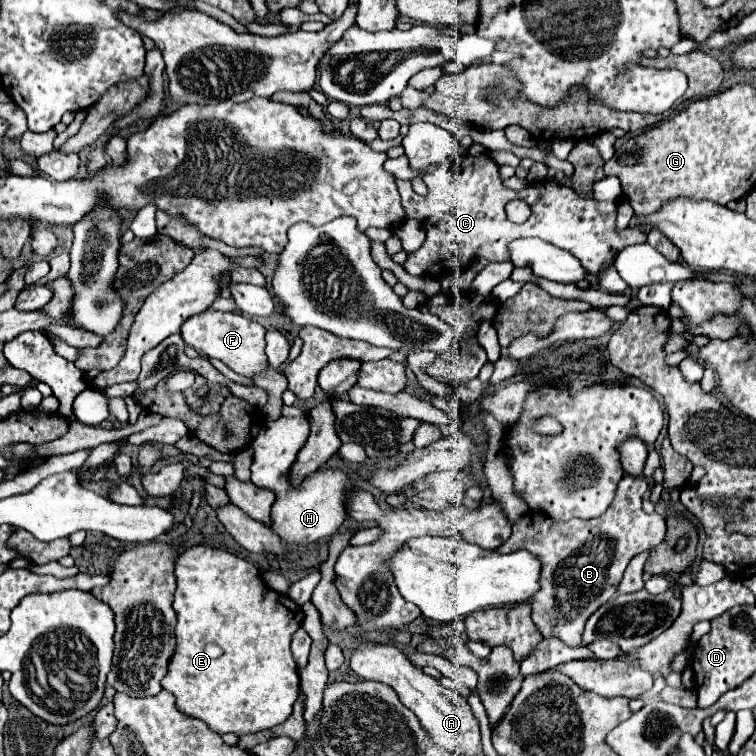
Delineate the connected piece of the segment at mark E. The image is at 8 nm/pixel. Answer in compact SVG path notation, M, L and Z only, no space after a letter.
M214 546L188 548L176 562L176 580L178 580L178 588L174 592L174 610L176 610L176 616L178 616L176 652L170 658L168 674L162 678L162 688L176 696L176 708L180 708L180 712L184 712L186 716L192 716L192 718L198 718L198 720L206 722L208 728L212 728L218 734L232 732L236 736L244 736L244 734L268 730L276 724L282 724L292 714L292 704L296 702L296 698L300 694L300 676L298 676L298 666L296 666L296 662L292 658L292 652L290 652L290 642L292 642L292 634L302 624L302 618L304 618L302 608L296 602L292 602L286 594L278 594L272 588L268 588L262 580L260 570L254 564L230 554L228 550L214 548Z

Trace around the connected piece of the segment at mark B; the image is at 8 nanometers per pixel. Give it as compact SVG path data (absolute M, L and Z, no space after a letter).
M624 476L616 488L614 502L604 516L556 522L542 512L528 512L514 522L510 538L498 548L498 552L528 550L540 556L542 588L532 598L532 620L542 636L558 636L572 648L580 646L580 636L588 616L616 594L628 562L636 554L646 552L664 540L664 518L642 510L642 496L646 490L648 482L644 476Z

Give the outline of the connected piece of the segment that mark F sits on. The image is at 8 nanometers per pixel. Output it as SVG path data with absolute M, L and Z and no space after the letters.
M206 310L200 314L194 314L190 320L182 324L182 340L198 350L200 354L206 354L208 358L222 360L228 368L232 368L236 374L242 374L246 378L254 378L256 374L262 374L268 370L268 358L264 352L264 334L266 330L246 316L234 314L234 312L216 312Z

